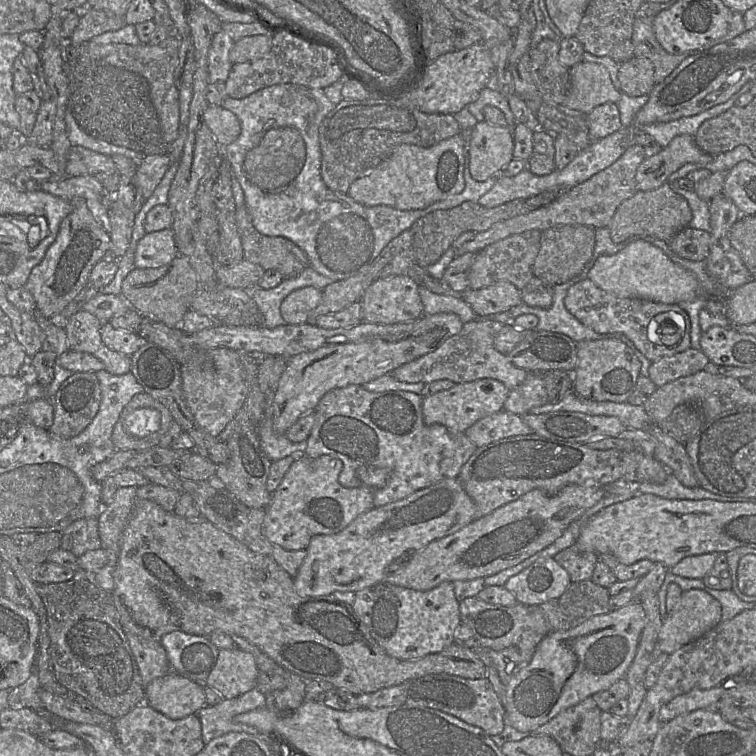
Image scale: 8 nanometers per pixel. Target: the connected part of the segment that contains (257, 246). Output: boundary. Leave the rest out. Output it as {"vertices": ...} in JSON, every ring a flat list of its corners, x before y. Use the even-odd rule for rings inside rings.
{"vertices":[[246,206,235,210,235,221,241,237,244,259,260,265,265,271,277,270,284,278,296,277,305,268,305,265,289,250,290,240,280,236,262,235,256,230]]}

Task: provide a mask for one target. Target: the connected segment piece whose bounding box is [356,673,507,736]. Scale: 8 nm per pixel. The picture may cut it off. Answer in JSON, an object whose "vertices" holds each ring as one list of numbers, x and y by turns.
{"vertices":[[445,673,429,674,373,693,359,694,356,697,359,708,365,709,408,705,439,710,481,728,489,736,500,734,507,725,505,707,487,677,466,679]]}

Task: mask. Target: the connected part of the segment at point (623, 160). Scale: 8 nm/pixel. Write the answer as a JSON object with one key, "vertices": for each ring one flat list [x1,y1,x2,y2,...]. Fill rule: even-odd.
{"vertices":[[631,144,624,154,608,168,593,175,585,182,566,190,548,205,529,213,497,222,486,231,477,232,472,240,464,243,456,250,456,256,461,256,468,252,477,253,499,240,529,230,542,232,561,225,586,225,595,229,607,227,622,202,631,198,638,191,635,179,636,171,645,158,645,148,638,144]]}

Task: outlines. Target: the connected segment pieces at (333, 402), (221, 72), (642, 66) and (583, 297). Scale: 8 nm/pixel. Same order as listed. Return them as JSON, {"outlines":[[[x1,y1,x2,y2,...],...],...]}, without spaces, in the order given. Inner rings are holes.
{"outlines":[[[348,385,328,391,314,410,315,422,308,437,305,455,316,458,330,455,343,463,338,481,346,488,363,485,357,475,359,468,378,467,388,471,386,484,374,490,374,507,404,499,412,493,441,480,458,477,462,467,477,450,465,433,454,433,440,424,426,425,423,421,423,396,408,391,370,392,362,385]],[[221,29,214,35,208,51,208,81,209,83,225,82,231,66,229,52,234,44,226,30]],[[633,56,619,66,620,91,632,97,649,95,655,83,654,64,645,57]],[[589,278,573,284,567,291,564,298,566,309,582,324,591,328,597,333,621,333,626,336,647,359,651,362,664,356,670,356,691,347,691,323,688,314,678,304,665,304,644,300,640,298,622,298,615,296,592,282],[674,311,679,313,685,324,682,339,674,345,664,345,651,341,648,337,650,321,657,314]]]}

